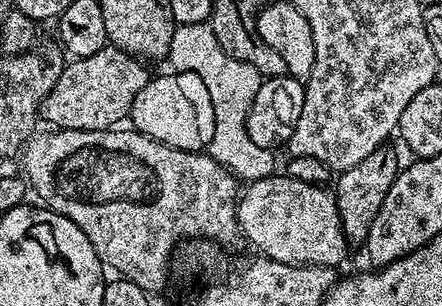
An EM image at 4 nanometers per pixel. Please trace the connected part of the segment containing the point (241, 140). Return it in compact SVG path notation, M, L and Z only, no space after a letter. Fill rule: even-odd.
M208 22L177 25L166 62L167 65L172 65L169 67L173 71L202 76L210 92L216 123L212 142L206 150L212 155L213 160L222 163L237 179L245 183L273 177L275 170L272 169L276 166L275 160L272 159L273 151L258 148L258 144L254 144L254 140L250 140L248 135L248 113L254 104L254 96L258 96L258 88L262 81L258 68L250 68L250 64L227 54Z

